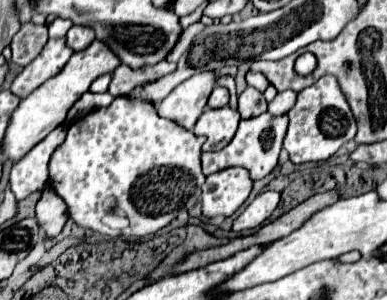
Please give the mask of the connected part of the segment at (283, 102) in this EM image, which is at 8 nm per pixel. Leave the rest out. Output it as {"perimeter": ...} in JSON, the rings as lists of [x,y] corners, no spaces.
{"perimeter":[[[285,90],[285,92],[279,92],[271,102],[269,102],[269,114],[271,116],[283,116],[287,114],[293,106],[295,106],[295,100],[297,100],[297,92],[293,90]]]}

